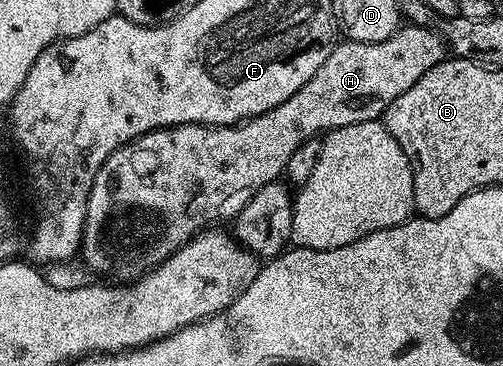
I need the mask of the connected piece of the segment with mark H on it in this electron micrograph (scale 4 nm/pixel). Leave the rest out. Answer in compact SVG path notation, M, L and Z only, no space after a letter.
M402 24L399 25L398 31L388 40L380 40L379 42L339 41L334 49L330 51L328 60L324 60L324 64L320 64L320 69L317 70L316 76L312 76L312 80L308 80L308 84L304 84L304 88L300 88L300 92L288 96L288 100L284 100L284 104L276 104L276 108L272 108L263 114L258 114L255 118L248 118L244 122L236 122L233 126L197 126L196 124L165 126L162 130L153 130L147 134L141 134L139 138L133 138L128 144L116 148L116 152L112 152L112 156L108 156L108 160L104 160L100 172L96 172L96 180L92 184L90 195L88 196L88 204L86 205L86 219L82 229L80 258L86 261L86 266L92 273L103 274L106 277L103 279L113 280L118 284L133 282L135 278L142 277L147 270L152 270L164 260L168 260L168 256L172 256L172 252L179 250L194 235L202 233L207 224L222 224L225 218L227 220L237 218L238 213L244 208L244 204L248 204L248 200L252 200L252 196L256 196L256 192L260 192L260 188L264 188L264 184L277 182L283 177L288 164L288 156L292 156L292 152L296 152L296 148L300 148L300 144L309 142L317 136L325 135L329 131L338 130L348 124L360 124L361 122L372 122L381 119L385 115L386 109L392 104L392 100L396 100L396 96L404 96L404 92L408 92L408 88L412 88L412 84L416 84L416 80L420 80L420 76L424 76L424 72L428 72L436 64L446 61L447 57L448 47L446 40L437 29L430 26Z

